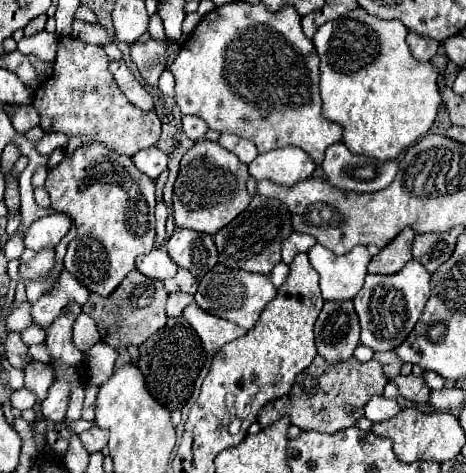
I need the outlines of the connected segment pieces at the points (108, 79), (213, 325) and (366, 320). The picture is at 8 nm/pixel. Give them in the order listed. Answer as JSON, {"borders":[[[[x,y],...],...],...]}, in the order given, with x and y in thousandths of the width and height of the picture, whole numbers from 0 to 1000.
{"borders":[[[[133,76],[124,85],[116,156],[73,190],[69,224],[86,241],[86,271],[103,283],[133,279],[146,292],[185,288],[189,296],[180,296],[176,309],[223,304],[249,326],[288,330],[292,321],[339,304],[343,254],[330,233],[309,241],[270,211],[232,140],[236,123],[219,97],[185,93],[159,76]]],[[[421,643],[403,647],[403,655],[395,655],[395,672],[408,681],[408,689],[425,702],[433,732],[446,748],[464,748],[481,727],[519,715],[528,706],[524,693],[515,693],[502,681],[489,681],[481,672],[468,668],[451,668],[446,660],[429,655]]],[[[880,550],[858,575],[837,584],[790,579],[777,613],[760,626],[760,651],[777,689],[777,727],[803,744],[845,740],[876,715],[923,630],[923,579],[893,550]]]]}

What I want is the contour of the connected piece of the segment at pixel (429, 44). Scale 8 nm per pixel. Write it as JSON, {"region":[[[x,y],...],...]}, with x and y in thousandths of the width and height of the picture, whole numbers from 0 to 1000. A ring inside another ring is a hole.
{"region":[[[876,68],[876,97],[880,97],[880,110],[893,127],[901,131],[923,131],[923,123],[936,114],[940,106],[940,89],[918,80],[918,76],[901,76],[893,68]]]}

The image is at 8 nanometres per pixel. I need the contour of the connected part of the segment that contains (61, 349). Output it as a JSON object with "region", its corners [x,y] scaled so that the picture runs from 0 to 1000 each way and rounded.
{"region":[[[150,638],[124,668],[112,689],[99,698],[99,729],[112,744],[112,774],[150,770],[172,774],[180,765],[180,748],[155,727],[155,689],[159,677],[172,668],[176,651],[163,638]]]}

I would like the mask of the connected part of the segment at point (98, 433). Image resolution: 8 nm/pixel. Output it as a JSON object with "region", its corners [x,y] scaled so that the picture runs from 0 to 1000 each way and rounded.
{"region":[[[210,901],[193,905],[189,913],[172,918],[172,930],[180,939],[180,947],[197,960],[197,956],[215,956],[227,939],[232,939],[232,909],[219,909]]]}

